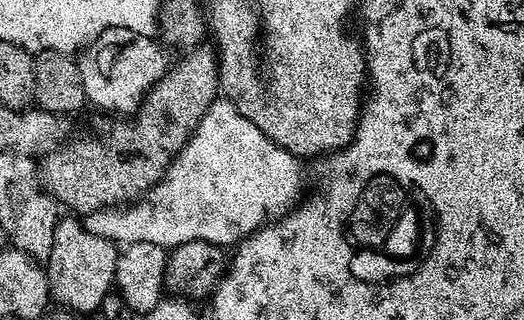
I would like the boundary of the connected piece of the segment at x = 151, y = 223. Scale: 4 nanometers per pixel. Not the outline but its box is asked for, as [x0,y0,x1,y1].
[82,99,301,247]

